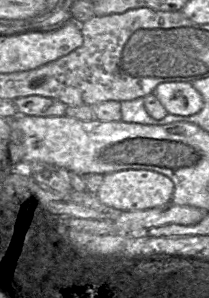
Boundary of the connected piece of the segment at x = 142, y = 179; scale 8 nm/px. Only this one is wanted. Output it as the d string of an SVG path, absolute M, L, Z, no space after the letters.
M122 170L103 175L103 182L95 193L99 200L122 212L141 211L165 205L172 200L174 183L167 176L150 170Z

